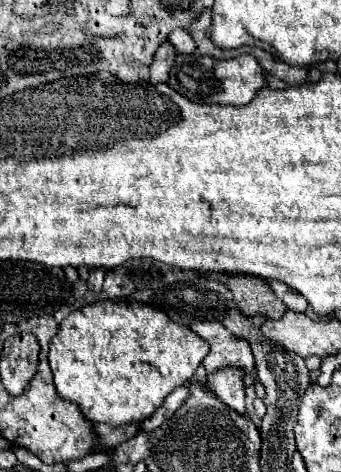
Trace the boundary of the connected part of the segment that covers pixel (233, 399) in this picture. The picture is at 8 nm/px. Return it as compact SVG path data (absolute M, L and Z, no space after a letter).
M222 368L220 372L206 376L206 390L216 394L220 402L224 402L228 408L236 410L238 414L244 414L244 384L242 384L244 372L236 368Z

